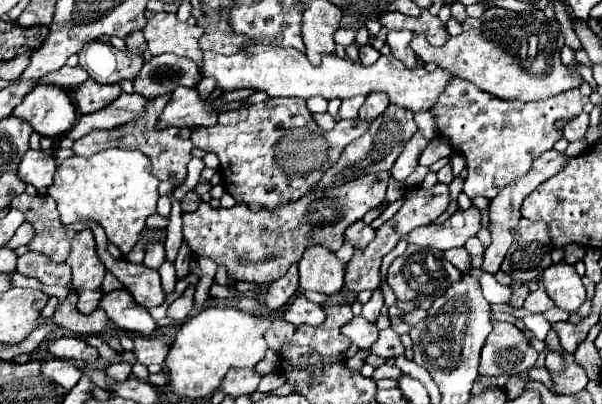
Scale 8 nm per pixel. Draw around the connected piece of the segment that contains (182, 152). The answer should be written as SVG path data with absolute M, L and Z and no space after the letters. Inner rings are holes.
M156 97L152 99L152 105L148 105L148 113L144 113L144 117L140 117L140 121L132 121L128 125L122 125L120 129L94 129L90 131L86 137L80 137L78 141L74 141L74 153L80 157L92 157L102 149L108 147L122 147L122 149L138 149L144 155L150 157L152 161L152 171L160 181L170 181L172 185L178 185L186 179L186 165L192 159L192 141L190 141L190 129L188 127L172 127L172 129L164 129L164 131L156 131L156 117L158 117L158 109L164 109L164 105L168 103L168 97Z

